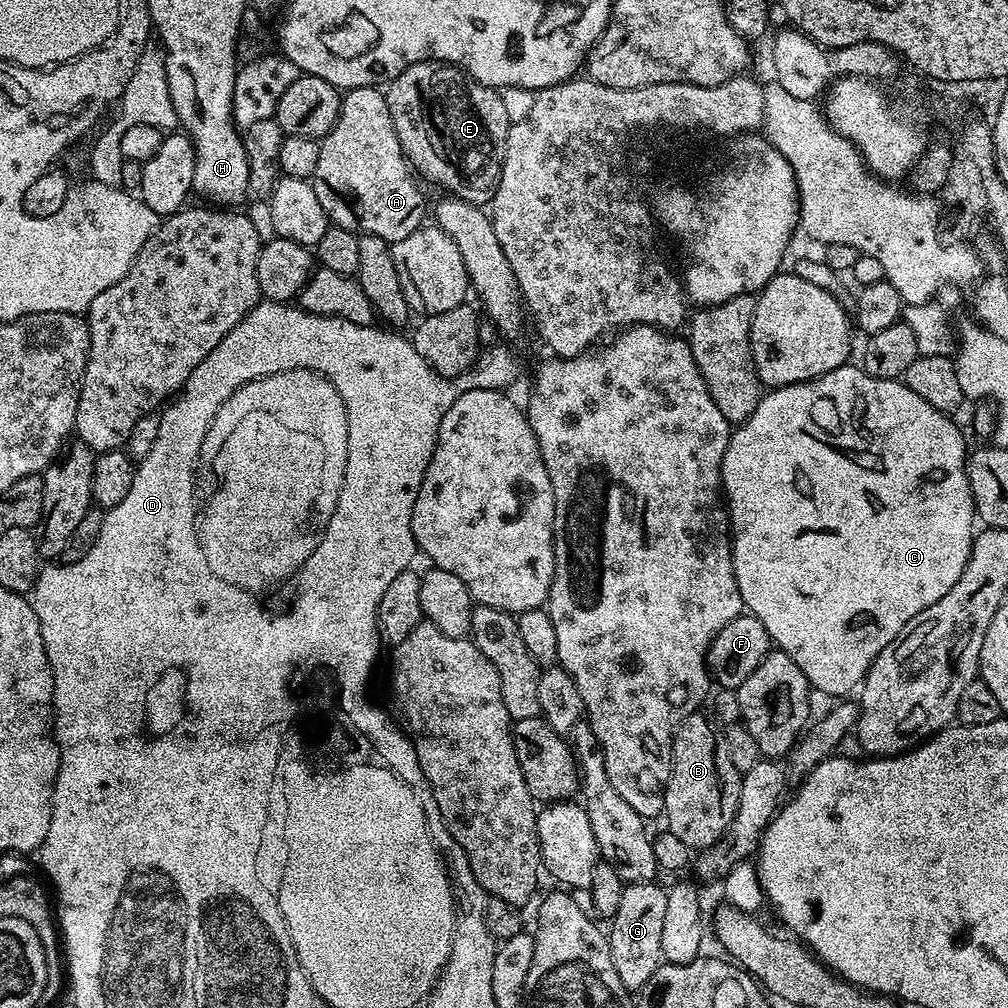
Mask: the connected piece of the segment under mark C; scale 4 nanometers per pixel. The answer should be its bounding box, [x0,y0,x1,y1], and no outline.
[720,366,978,698]

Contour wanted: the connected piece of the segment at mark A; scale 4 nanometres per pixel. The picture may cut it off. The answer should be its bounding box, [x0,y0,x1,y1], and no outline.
[310,87,425,242]

